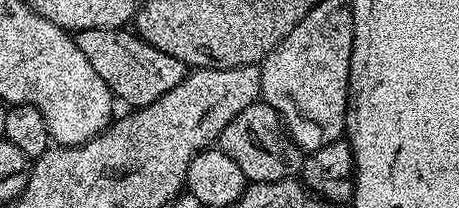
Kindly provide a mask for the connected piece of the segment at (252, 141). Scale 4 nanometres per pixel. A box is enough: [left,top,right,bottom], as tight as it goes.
[218,102,305,184]

